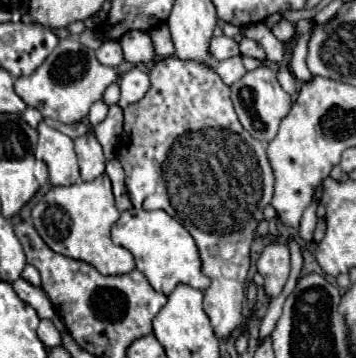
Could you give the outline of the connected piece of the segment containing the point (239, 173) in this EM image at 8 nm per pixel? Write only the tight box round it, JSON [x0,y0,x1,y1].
[117,56,273,340]

